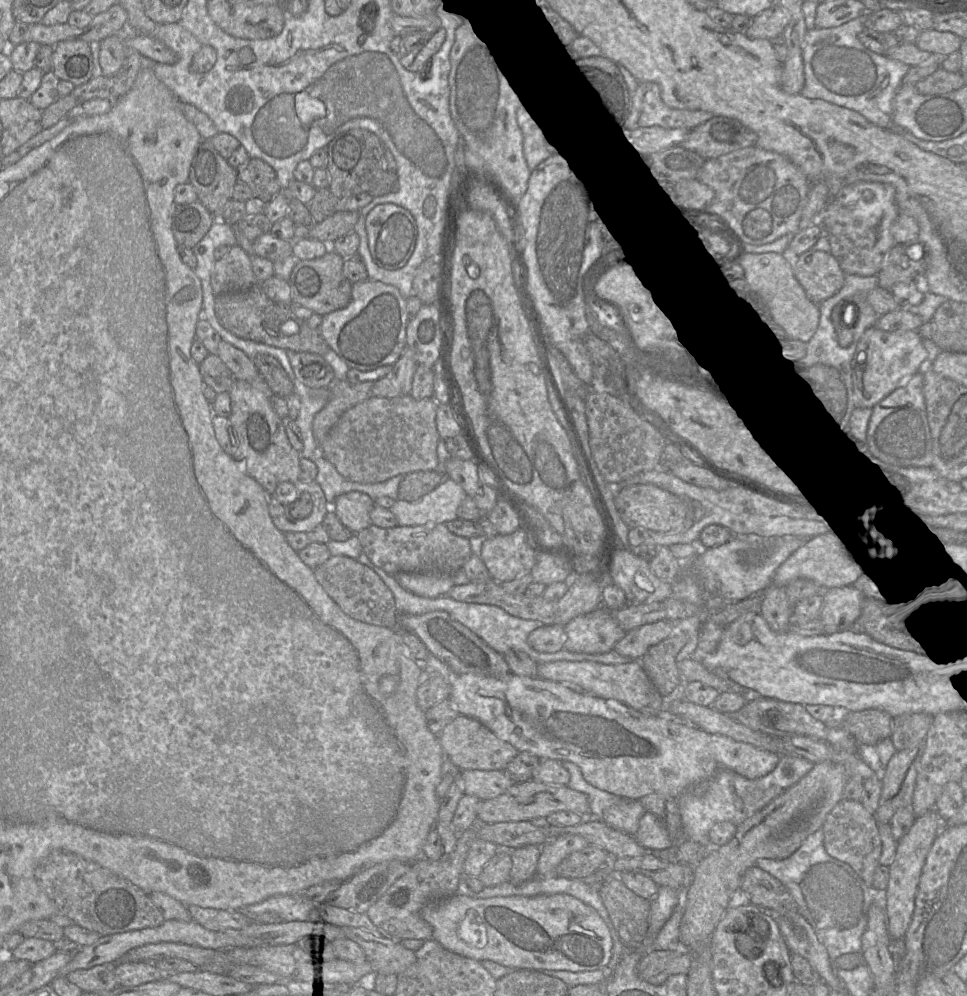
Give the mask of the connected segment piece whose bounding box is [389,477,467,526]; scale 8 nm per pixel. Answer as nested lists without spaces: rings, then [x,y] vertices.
[[[446,477],[441,484],[421,499],[415,502],[395,500],[389,510],[396,517],[398,526],[445,524],[457,519],[458,507],[466,496],[467,494],[458,483]]]

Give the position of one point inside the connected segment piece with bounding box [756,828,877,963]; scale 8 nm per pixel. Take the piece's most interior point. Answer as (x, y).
(829, 894)

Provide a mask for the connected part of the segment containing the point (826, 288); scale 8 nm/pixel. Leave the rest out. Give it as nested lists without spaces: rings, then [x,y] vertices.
[[[815,249],[797,255],[793,272],[807,297],[816,304],[836,294],[845,282],[837,259],[831,253]]]

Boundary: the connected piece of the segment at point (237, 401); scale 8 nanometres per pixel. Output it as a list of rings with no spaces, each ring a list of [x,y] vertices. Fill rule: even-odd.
[[[237,379],[233,380],[229,395],[231,413],[228,420],[233,460],[247,475],[255,479],[268,495],[271,495],[280,483],[298,481],[301,453],[289,443],[282,418],[278,417],[271,406],[271,395],[251,383]]]

